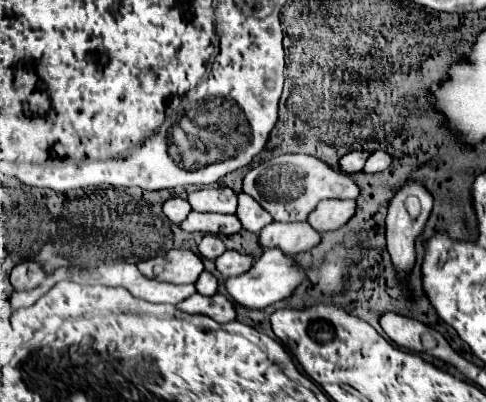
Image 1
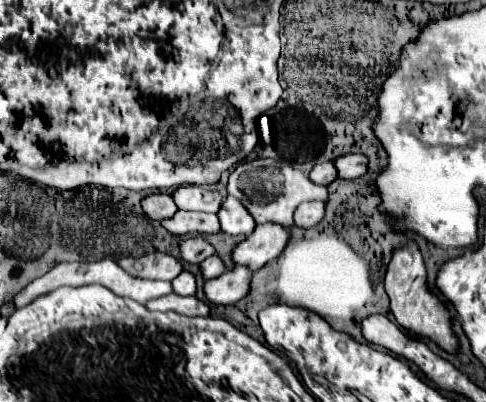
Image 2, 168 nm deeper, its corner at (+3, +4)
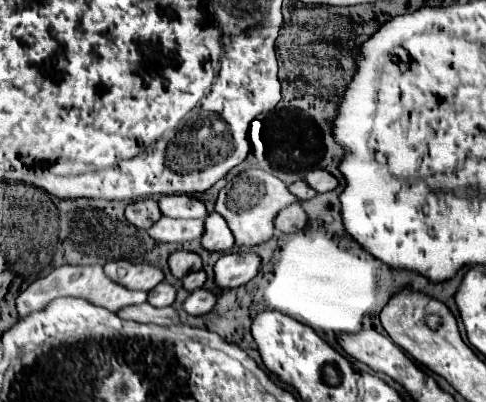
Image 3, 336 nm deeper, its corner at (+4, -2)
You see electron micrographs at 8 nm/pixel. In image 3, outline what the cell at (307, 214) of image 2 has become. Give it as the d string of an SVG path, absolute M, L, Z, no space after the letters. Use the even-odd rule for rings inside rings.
M291 204L291 206L285 206L273 220L275 228L279 232L299 232L305 228L307 224L307 214L303 214L303 208L301 204Z

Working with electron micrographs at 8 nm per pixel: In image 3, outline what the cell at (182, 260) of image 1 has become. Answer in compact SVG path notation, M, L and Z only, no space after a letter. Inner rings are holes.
M111 260L105 264L103 270L107 278L129 290L149 292L163 280L163 272L159 268L149 264L131 264L127 260Z

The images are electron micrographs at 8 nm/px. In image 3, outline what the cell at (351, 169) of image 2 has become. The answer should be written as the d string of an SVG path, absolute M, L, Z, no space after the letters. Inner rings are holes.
M311 170L311 172L307 172L305 182L307 182L307 186L311 186L311 188L313 188L315 192L319 192L319 194L337 188L335 176L329 174L327 170Z

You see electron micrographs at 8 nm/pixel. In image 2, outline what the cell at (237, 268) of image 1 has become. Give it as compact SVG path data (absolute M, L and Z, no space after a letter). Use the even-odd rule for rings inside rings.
M214 254L214 256L210 256L208 260L204 260L200 264L200 270L202 270L204 278L216 278L216 276L220 276L220 274L226 272L226 266L224 266L222 258L218 254Z

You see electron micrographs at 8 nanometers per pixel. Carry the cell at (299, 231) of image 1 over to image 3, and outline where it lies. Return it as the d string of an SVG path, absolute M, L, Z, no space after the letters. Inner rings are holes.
M251 252L225 254L213 266L215 284L221 290L243 286L259 272L259 266L261 266L261 258L257 254L251 254Z

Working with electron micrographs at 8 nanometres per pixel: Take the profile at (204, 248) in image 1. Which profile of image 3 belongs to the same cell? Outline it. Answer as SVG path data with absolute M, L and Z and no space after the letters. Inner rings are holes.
M179 250L179 252L173 252L169 256L169 268L171 268L171 274L175 278L183 278L189 272L201 270L201 258L195 252Z

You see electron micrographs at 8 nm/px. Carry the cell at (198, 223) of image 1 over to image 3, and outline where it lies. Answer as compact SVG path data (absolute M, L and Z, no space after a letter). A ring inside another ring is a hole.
M159 218L147 234L157 242L187 242L187 240L199 240L203 234L203 222L201 220L175 220L175 218Z

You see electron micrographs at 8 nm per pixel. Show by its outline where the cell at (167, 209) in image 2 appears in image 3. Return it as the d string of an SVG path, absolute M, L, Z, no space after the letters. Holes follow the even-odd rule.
M139 200L139 202L133 202L125 208L125 218L137 226L137 228L151 228L159 218L159 206L157 206L157 200Z

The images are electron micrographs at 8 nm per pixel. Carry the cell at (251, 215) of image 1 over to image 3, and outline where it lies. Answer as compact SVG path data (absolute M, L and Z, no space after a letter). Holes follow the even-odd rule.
M209 214L205 218L205 232L201 236L201 246L207 252L225 252L233 248L231 230L227 230L227 222L223 222L219 214Z

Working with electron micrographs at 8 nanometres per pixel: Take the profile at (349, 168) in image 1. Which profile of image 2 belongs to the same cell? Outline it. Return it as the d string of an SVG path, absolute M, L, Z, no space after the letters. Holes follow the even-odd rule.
M328 160L328 162L320 162L314 166L314 170L310 172L310 180L314 180L316 184L324 184L328 186L332 180L338 178L338 170L334 166L334 160Z

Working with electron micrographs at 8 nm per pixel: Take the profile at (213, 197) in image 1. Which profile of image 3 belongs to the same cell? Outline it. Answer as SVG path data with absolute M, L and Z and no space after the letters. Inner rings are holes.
M173 194L173 196L161 196L159 198L159 210L167 218L207 218L207 210L201 200L193 196Z

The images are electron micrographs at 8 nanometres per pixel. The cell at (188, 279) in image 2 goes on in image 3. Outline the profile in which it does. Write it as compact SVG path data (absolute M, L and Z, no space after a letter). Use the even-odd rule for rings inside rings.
M159 282L159 286L155 286L147 298L147 302L151 302L151 306L155 306L155 308L171 306L173 300L175 300L175 288L165 282Z

